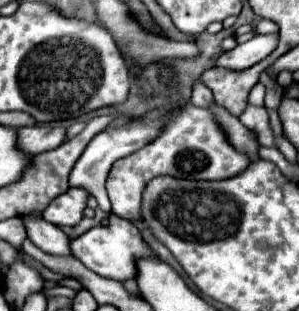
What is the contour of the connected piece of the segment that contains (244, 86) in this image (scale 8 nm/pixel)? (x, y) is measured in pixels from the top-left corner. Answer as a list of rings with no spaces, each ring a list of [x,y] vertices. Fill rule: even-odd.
[[[256,66],[234,72],[224,68],[210,68],[202,74],[202,82],[214,92],[214,102],[228,108],[234,116],[240,116],[248,106],[248,94],[258,82]]]

